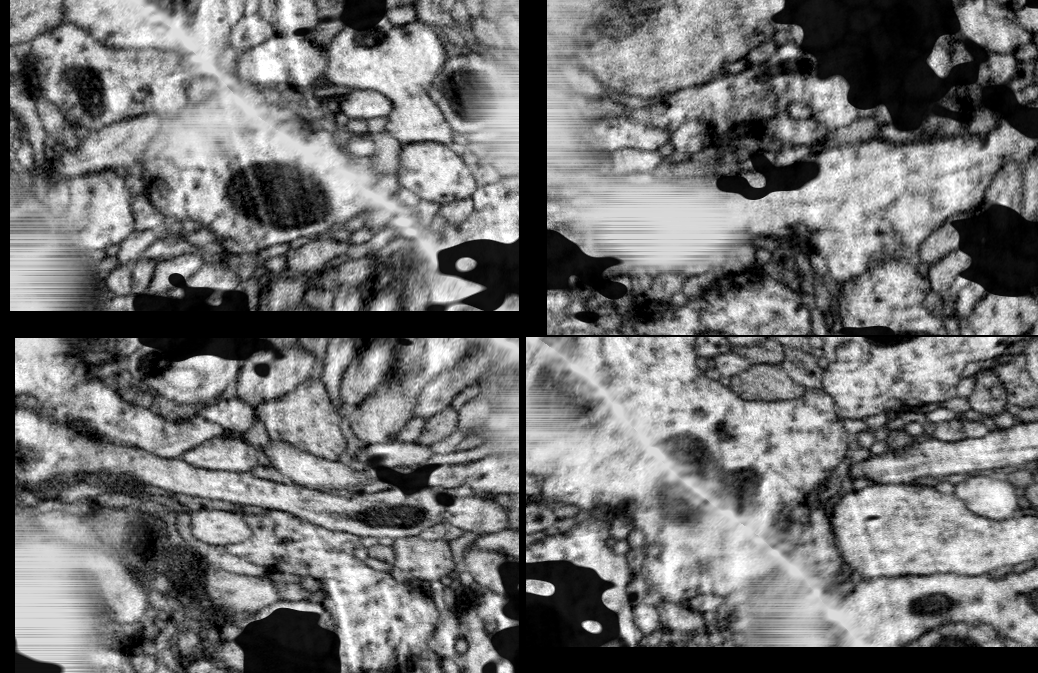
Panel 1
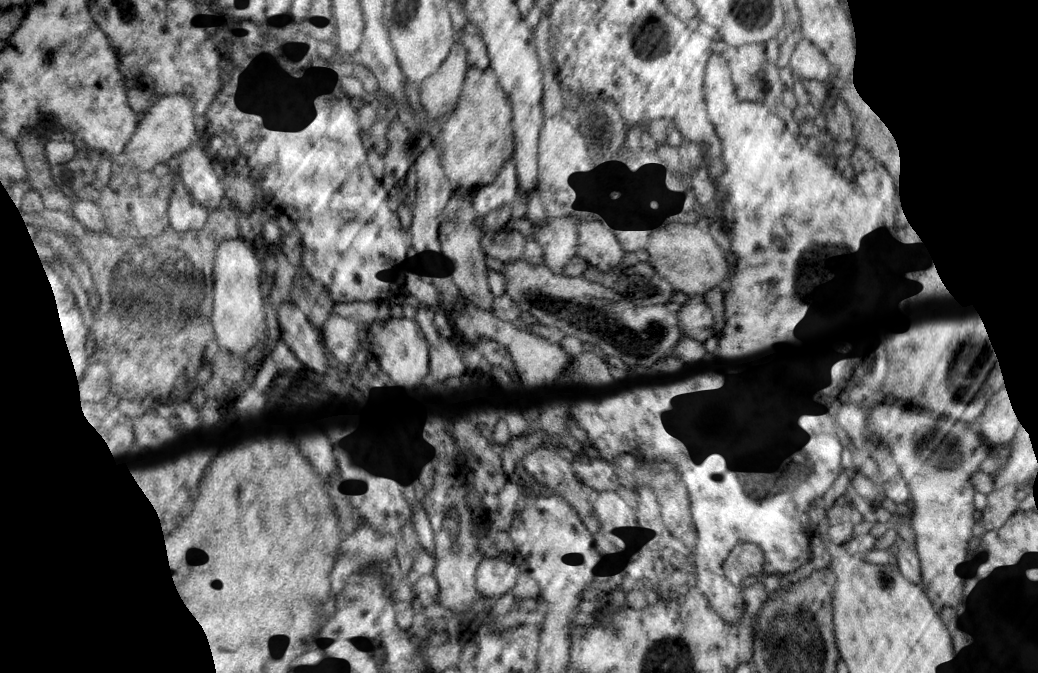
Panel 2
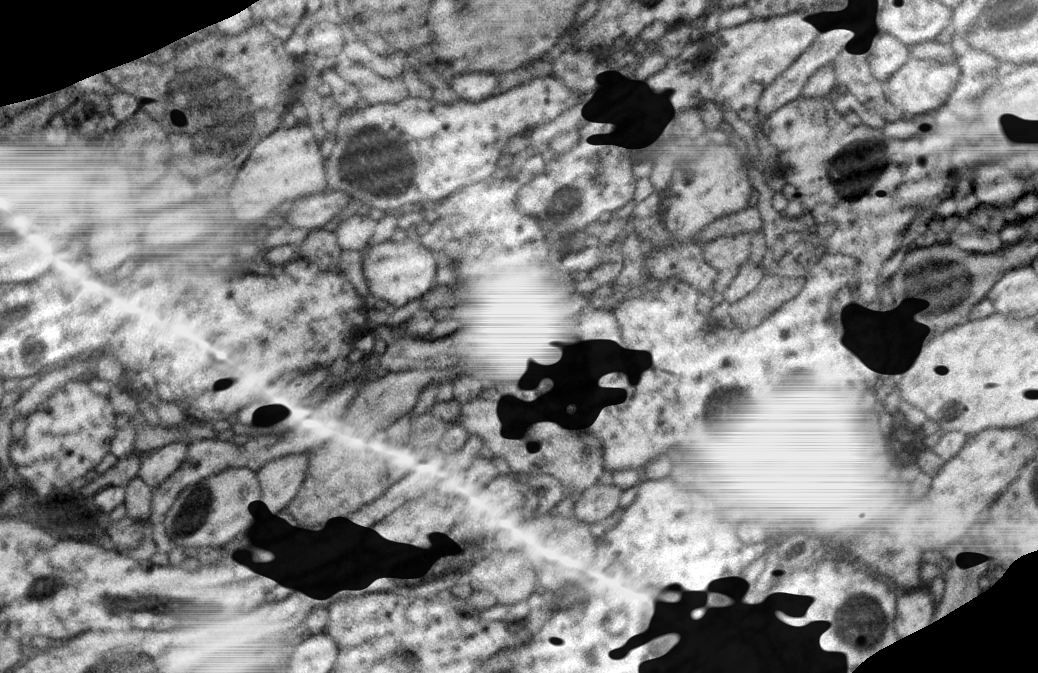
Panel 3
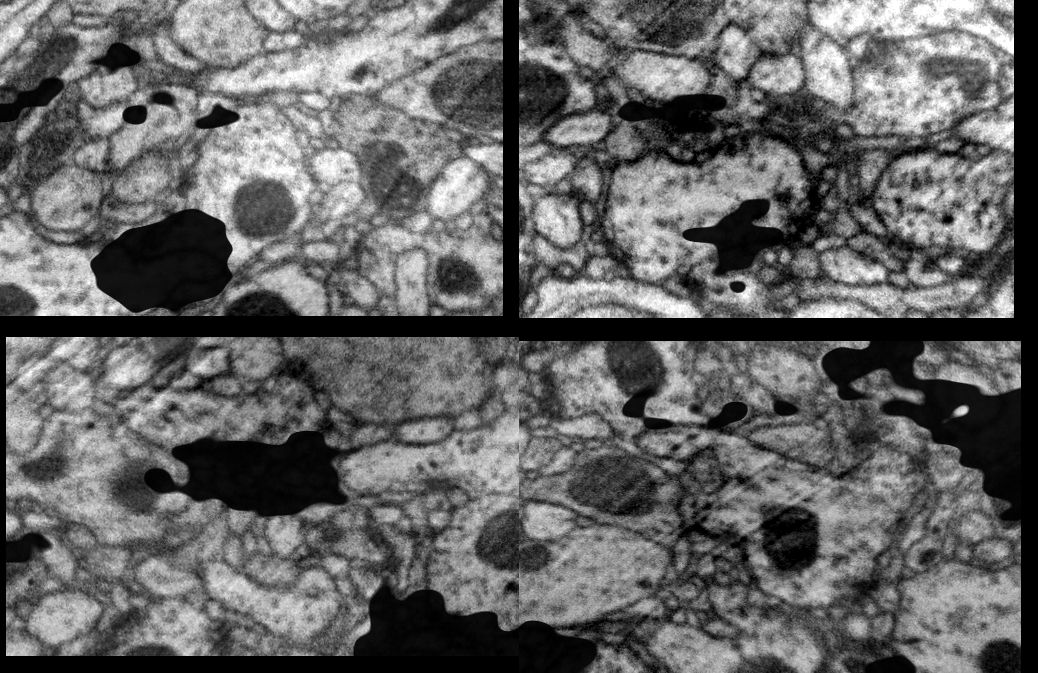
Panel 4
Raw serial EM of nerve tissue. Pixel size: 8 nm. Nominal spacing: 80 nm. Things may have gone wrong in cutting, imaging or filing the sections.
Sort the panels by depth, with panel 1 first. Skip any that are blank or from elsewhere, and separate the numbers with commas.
1, 3, 2, 4

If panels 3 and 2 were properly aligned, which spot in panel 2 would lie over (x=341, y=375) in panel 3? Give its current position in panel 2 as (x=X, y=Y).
(x=413, y=226)

